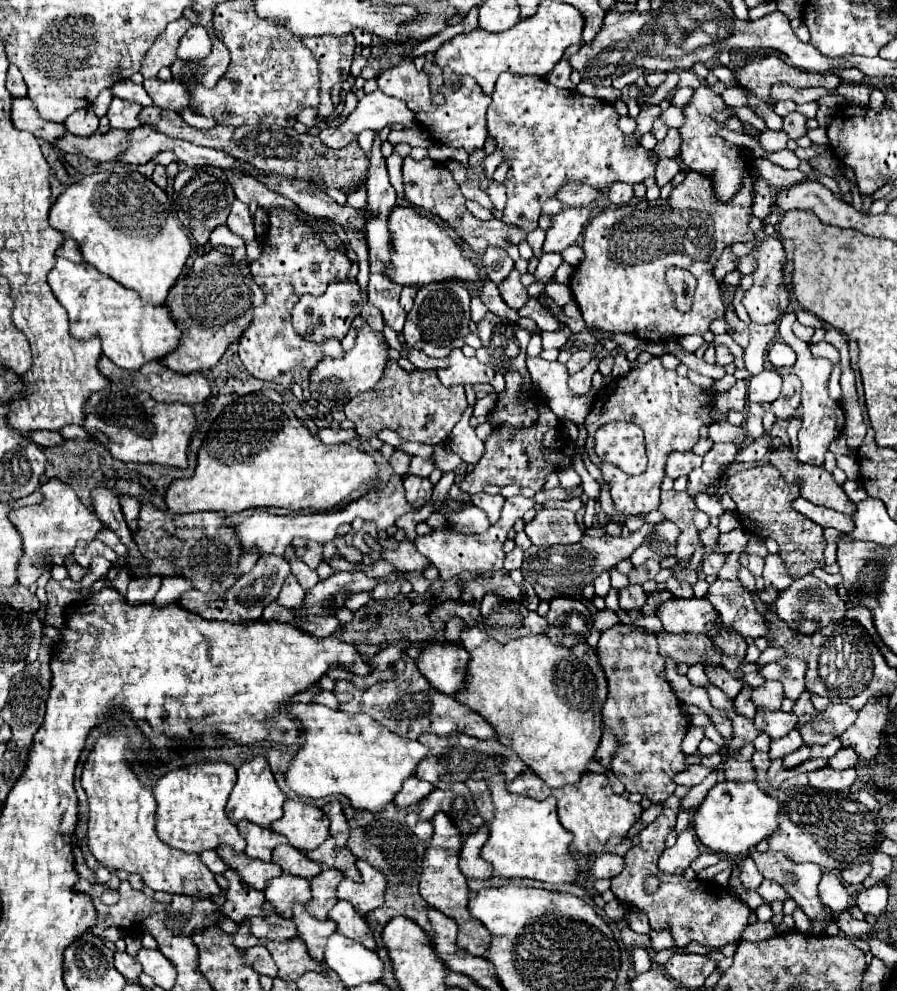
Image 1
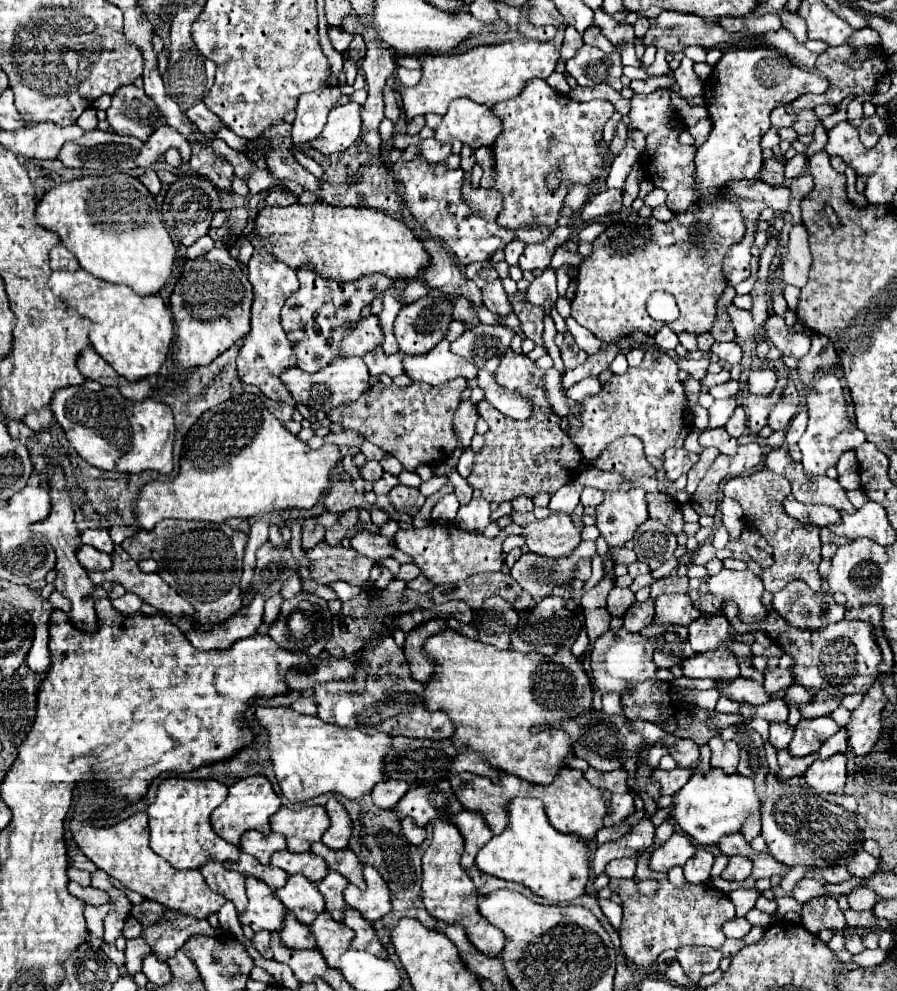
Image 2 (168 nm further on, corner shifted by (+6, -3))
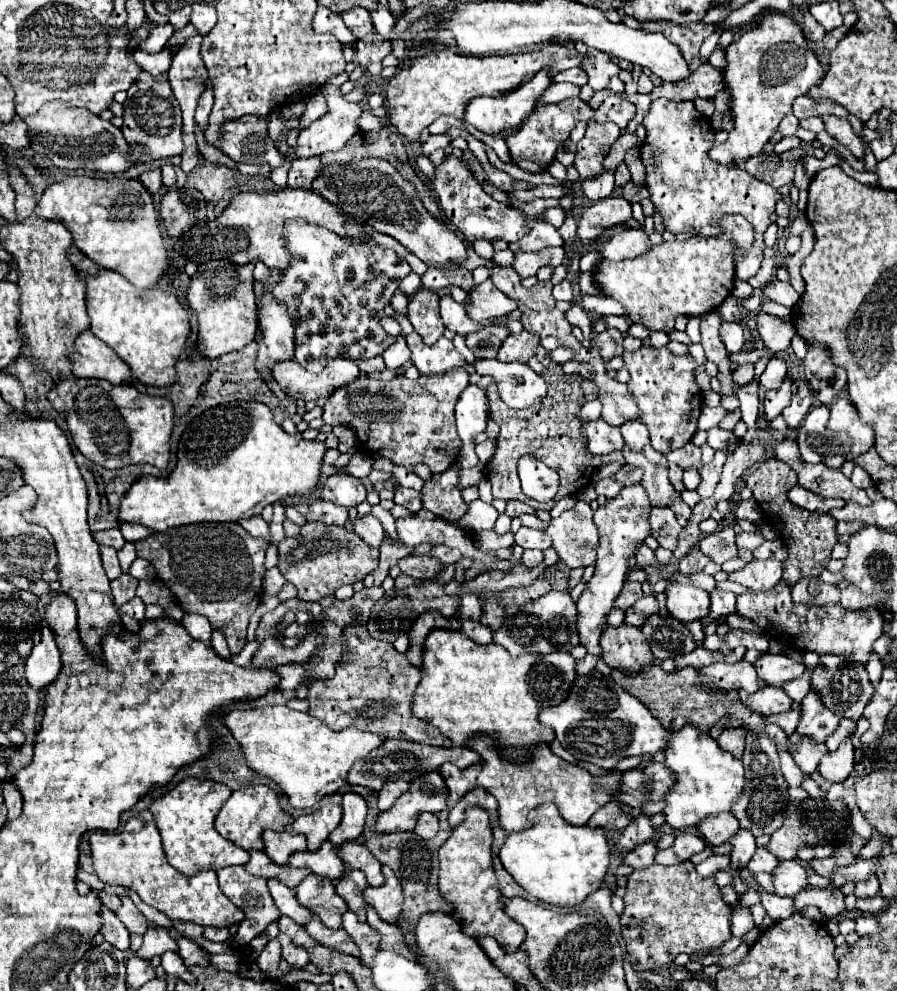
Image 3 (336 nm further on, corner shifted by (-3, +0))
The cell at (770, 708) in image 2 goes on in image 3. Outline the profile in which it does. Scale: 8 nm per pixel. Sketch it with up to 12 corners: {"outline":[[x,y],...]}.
{"outline":[[766,685],[758,693],[740,693],[750,711],[784,713],[792,699],[782,687]]}

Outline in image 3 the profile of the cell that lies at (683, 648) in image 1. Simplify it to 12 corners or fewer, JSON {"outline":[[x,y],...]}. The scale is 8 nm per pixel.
{"outline":[[674,617],[646,621],[650,651],[674,659],[696,647],[690,631]]}

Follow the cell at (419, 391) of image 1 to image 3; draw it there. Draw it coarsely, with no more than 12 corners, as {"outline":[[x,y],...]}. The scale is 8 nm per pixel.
{"outline":[[464,367],[446,377],[358,379],[322,419],[360,451],[408,471],[458,461],[454,405]]}

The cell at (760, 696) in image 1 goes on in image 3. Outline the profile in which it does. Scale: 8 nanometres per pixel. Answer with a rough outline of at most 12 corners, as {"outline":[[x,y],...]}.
{"outline":[[748,661],[698,669],[702,681],[724,693],[756,693],[762,681]]}

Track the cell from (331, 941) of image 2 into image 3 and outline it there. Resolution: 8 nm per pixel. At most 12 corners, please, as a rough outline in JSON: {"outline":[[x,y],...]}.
{"outline":[[356,913],[342,917],[344,929],[370,965],[378,953],[378,933],[360,923]]}

